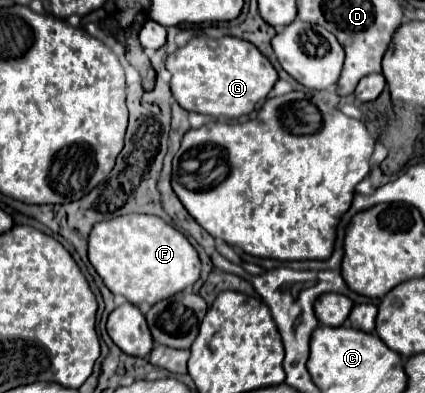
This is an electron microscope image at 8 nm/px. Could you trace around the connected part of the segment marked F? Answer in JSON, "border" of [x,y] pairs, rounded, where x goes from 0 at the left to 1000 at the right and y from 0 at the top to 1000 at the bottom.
{"border":[[[322,542],[294,547],[294,552],[271,552],[261,562],[219,573],[214,598],[209,598],[209,664],[261,746],[289,751],[336,799],[344,799],[369,766],[431,740],[440,725],[454,725],[468,710],[468,690],[473,690],[464,639],[454,634],[454,623],[440,613],[440,603],[431,593],[421,593],[412,578],[393,573],[379,552],[322,547]]]}

